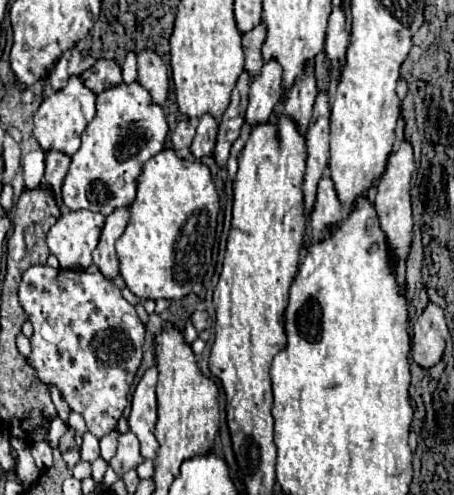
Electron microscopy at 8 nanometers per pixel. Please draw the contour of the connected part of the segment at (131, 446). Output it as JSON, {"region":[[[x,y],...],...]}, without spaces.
{"region":[[[131,431],[119,435],[117,455],[109,463],[113,467],[113,471],[121,477],[123,473],[127,473],[131,469],[137,469],[139,463],[143,463],[143,457],[139,453],[139,441],[137,441],[137,437]]]}

